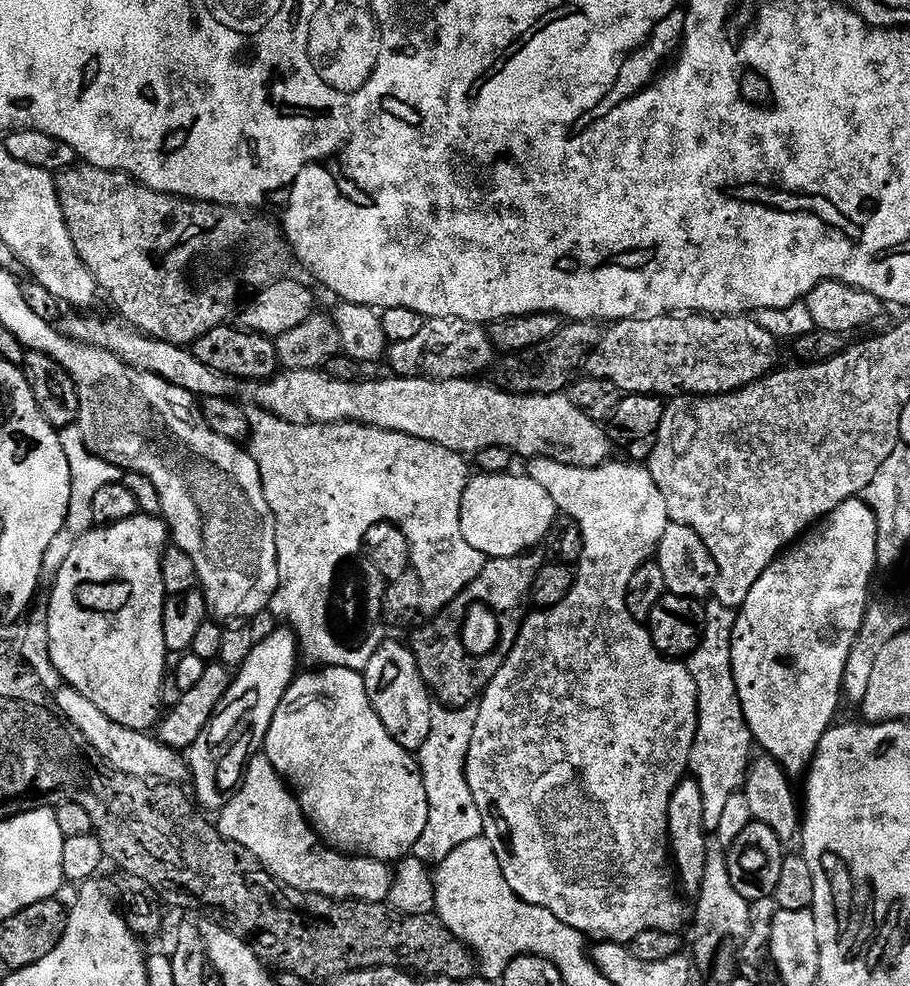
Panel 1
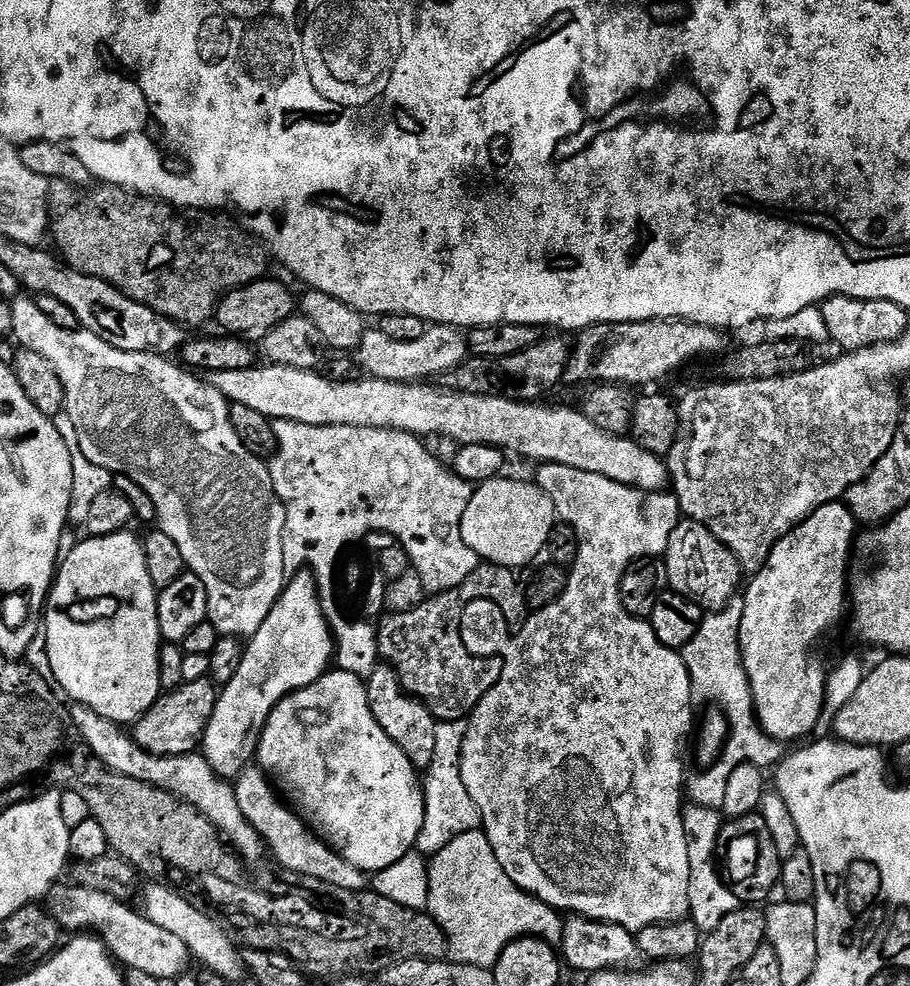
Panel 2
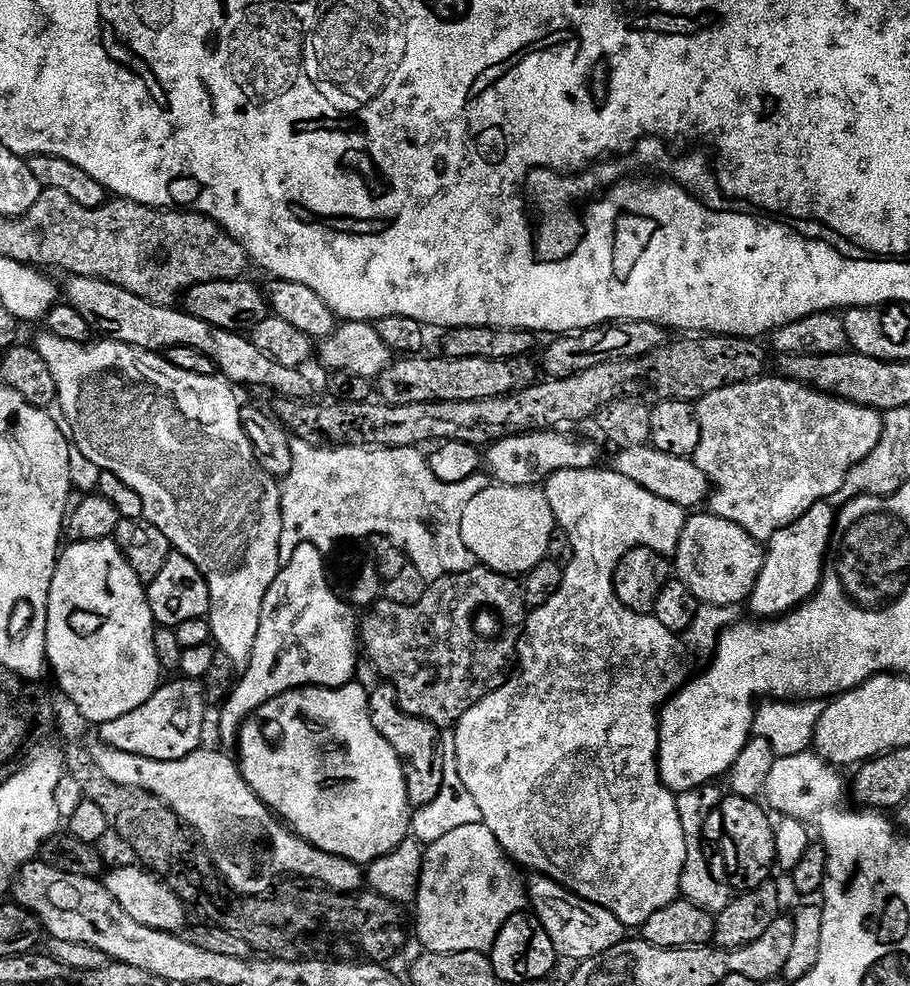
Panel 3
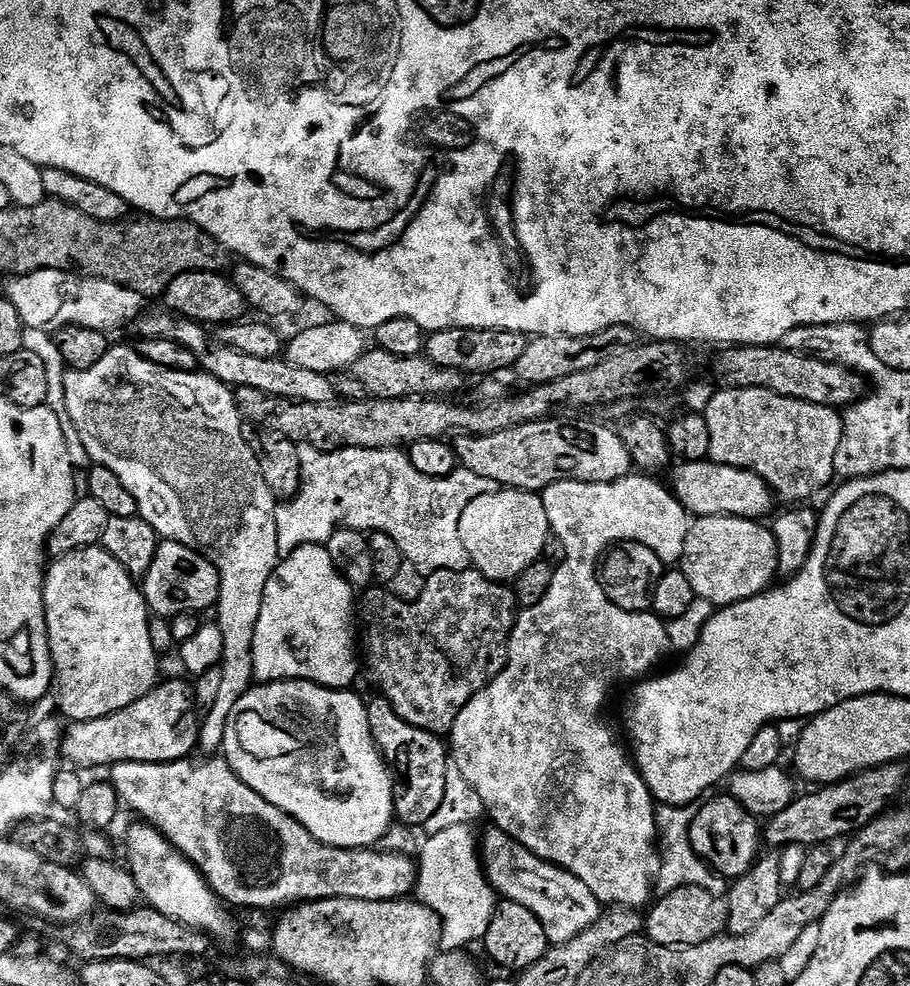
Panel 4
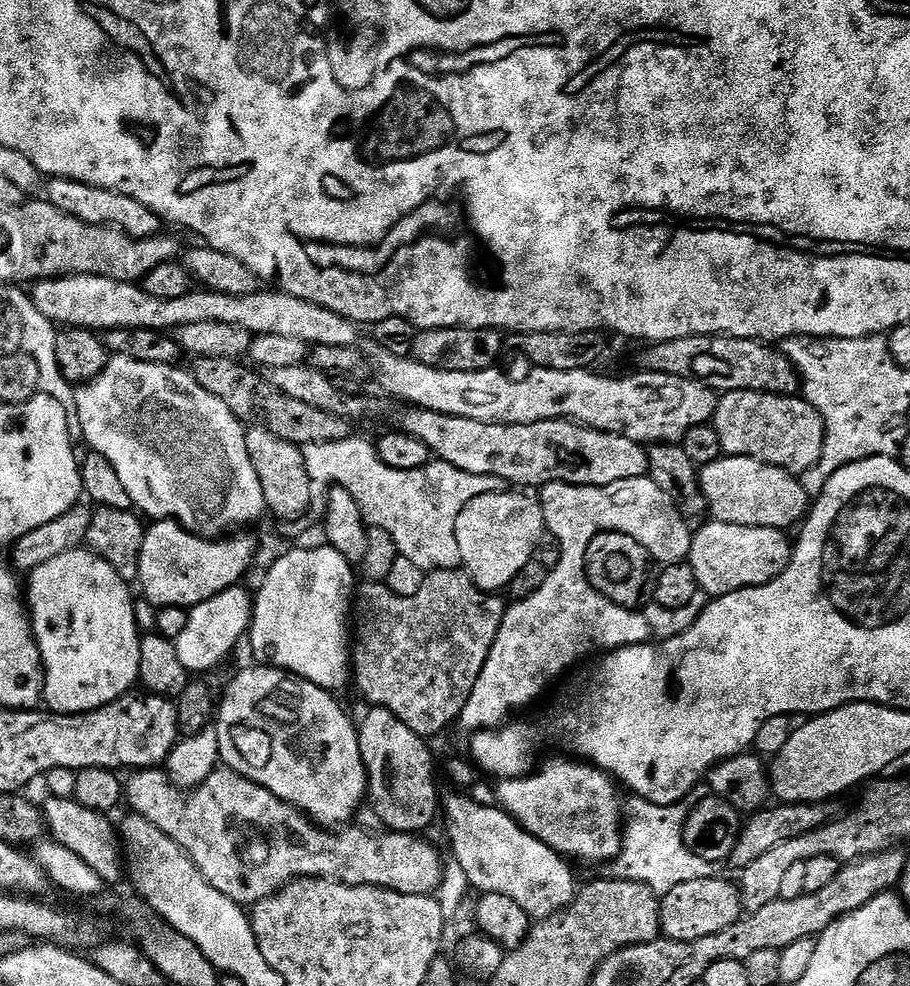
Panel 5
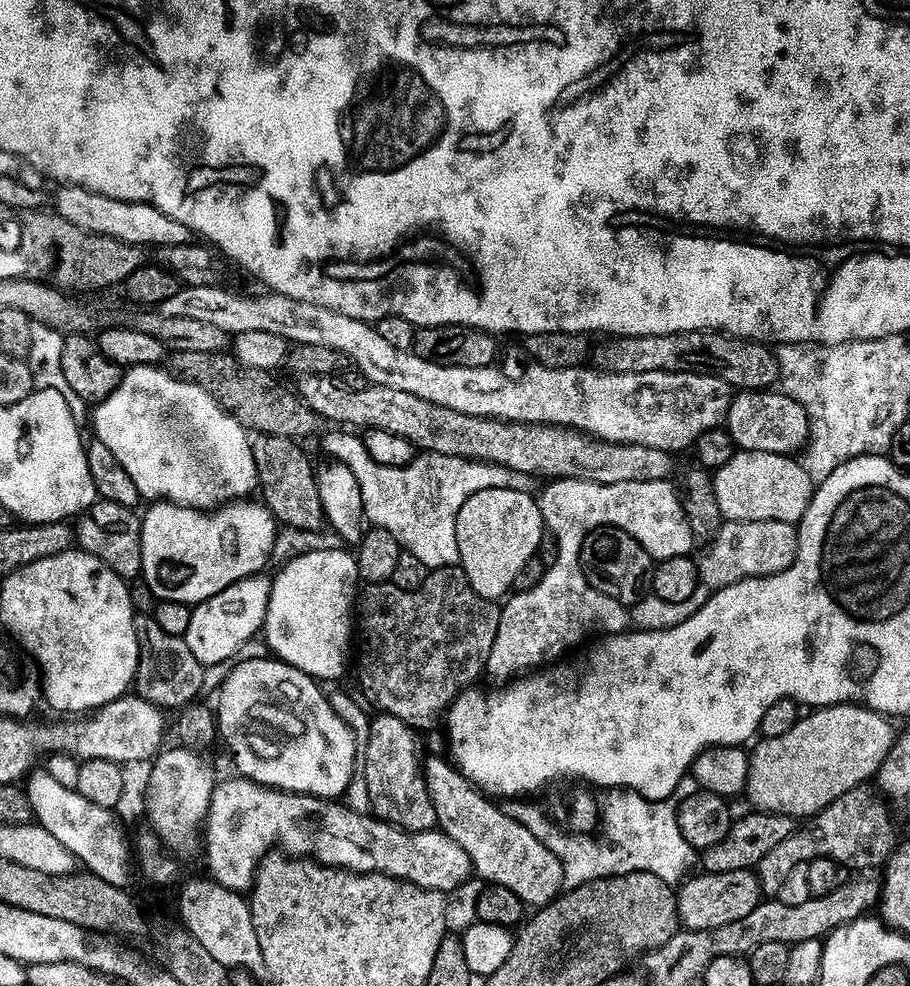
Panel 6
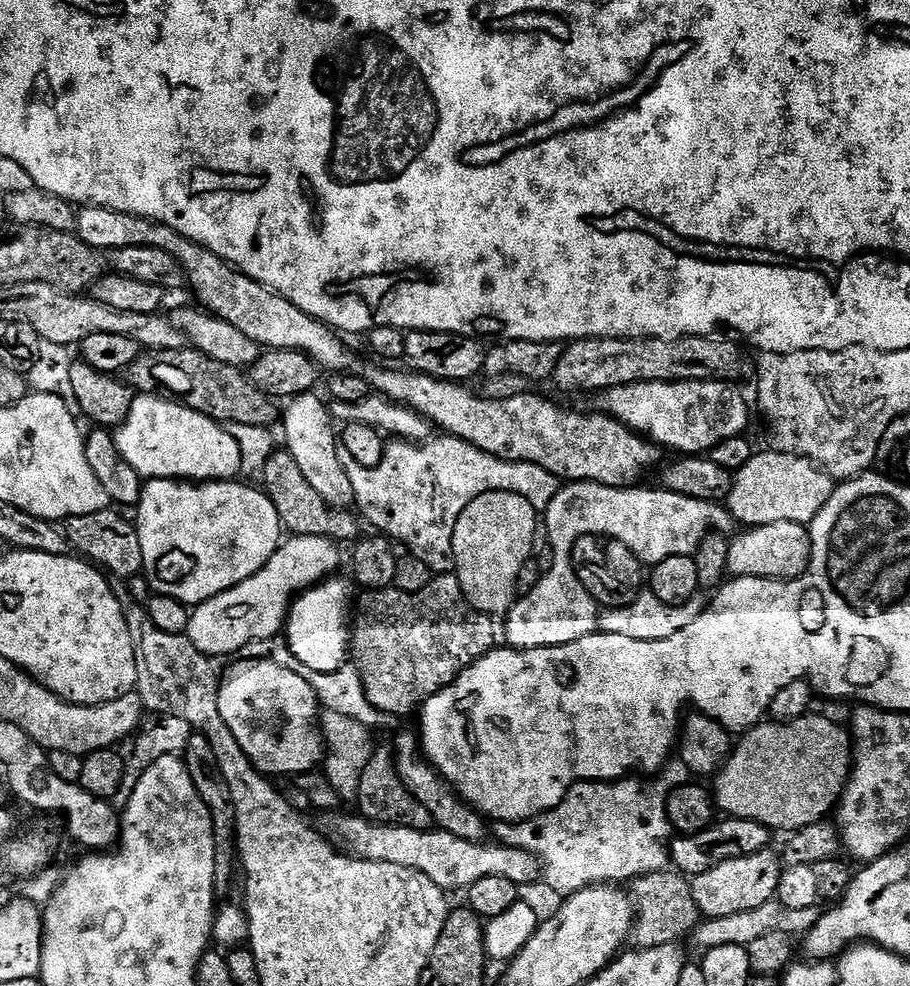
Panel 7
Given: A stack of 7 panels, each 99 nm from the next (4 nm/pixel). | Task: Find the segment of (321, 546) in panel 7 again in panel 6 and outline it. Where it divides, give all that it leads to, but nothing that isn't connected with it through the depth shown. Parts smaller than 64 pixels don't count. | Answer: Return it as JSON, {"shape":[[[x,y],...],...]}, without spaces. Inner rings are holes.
{"shape":[[[264,574],[251,576],[249,580],[230,586],[207,604],[192,608],[190,630],[186,630],[184,641],[205,669],[212,670],[215,664],[224,664],[227,660],[235,661],[241,655],[240,647],[263,633],[272,597],[272,580],[266,577]]]}

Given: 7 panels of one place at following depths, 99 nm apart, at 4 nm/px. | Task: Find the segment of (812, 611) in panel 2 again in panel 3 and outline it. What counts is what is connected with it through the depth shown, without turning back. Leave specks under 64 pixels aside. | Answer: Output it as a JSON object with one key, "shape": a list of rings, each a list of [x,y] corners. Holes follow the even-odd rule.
{"shape":[[[831,503],[815,504],[802,514],[790,526],[778,530],[766,542],[762,574],[750,597],[753,617],[779,618],[799,608],[805,600],[810,599],[818,590],[824,576],[826,557],[832,543],[832,529],[836,527],[836,512]]]}

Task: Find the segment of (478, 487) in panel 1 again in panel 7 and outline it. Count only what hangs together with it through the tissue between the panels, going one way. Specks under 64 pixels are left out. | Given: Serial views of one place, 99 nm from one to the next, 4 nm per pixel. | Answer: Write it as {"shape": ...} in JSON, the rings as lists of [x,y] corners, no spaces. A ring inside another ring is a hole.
{"shape":[[[484,492],[462,510],[462,514],[456,519],[452,535],[454,575],[460,579],[466,598],[478,611],[487,612],[489,616],[496,618],[499,617],[499,612],[500,615],[507,613],[516,603],[518,570],[522,570],[527,560],[533,559],[532,547],[536,544],[536,526],[538,530],[538,514],[534,506],[530,506],[526,498],[513,492]]]}

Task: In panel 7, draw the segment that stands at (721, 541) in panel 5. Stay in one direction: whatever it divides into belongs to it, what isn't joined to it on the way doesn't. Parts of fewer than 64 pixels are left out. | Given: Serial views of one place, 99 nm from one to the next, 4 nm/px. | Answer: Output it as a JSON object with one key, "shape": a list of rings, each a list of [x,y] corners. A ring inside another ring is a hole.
{"shape":[[[770,522],[757,528],[748,526],[738,532],[731,537],[728,546],[726,563],[729,577],[753,576],[767,580],[793,580],[806,571],[812,560],[811,531],[798,522]]]}

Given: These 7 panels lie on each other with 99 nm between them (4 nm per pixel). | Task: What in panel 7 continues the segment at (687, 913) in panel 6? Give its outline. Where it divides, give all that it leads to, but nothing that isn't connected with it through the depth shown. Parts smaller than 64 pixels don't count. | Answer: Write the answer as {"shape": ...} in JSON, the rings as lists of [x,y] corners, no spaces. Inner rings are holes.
{"shape":[[[772,850],[722,862],[714,866],[714,870],[706,870],[706,874],[691,877],[694,902],[698,906],[701,917],[710,920],[730,918],[730,914],[743,914],[746,910],[755,910],[757,906],[774,899],[781,871],[781,857],[777,853],[775,856]]]}

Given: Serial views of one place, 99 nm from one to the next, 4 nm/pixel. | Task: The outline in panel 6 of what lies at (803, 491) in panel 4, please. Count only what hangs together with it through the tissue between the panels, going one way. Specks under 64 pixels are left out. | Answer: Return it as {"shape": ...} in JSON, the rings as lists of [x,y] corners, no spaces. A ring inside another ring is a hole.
{"shape":[[[779,390],[740,392],[732,401],[726,427],[737,449],[742,452],[792,456],[810,439],[810,425],[804,407]]]}

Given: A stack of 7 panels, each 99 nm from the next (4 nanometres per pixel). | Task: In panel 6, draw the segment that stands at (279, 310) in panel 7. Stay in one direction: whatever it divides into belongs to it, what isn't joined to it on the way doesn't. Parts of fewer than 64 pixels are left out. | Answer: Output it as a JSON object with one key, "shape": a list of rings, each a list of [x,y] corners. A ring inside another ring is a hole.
{"shape":[[[64,186],[59,191],[54,205],[56,215],[70,222],[70,226],[78,226],[78,230],[86,230],[86,234],[109,236],[120,240],[123,244],[137,246],[145,246],[144,244],[178,246],[193,243],[194,233],[186,226],[182,226],[182,222],[174,222],[174,218],[162,214],[149,204],[127,204],[86,190],[83,186]]]}

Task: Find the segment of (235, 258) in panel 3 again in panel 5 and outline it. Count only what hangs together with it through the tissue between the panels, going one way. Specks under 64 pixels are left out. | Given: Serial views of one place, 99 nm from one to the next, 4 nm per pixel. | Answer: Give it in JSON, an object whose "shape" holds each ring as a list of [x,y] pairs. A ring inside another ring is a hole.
{"shape":[[[40,198],[40,200],[32,200],[29,199],[27,202],[20,205],[18,208],[18,222],[22,222],[22,226],[30,226],[30,234],[32,234],[32,238],[36,236],[38,238],[38,234],[40,234],[40,238],[42,238],[42,250],[48,254],[46,256],[46,262],[44,262],[44,268],[46,268],[46,272],[48,274],[52,274],[52,280],[54,280],[54,274],[62,276],[101,276],[102,278],[110,278],[111,280],[117,280],[118,282],[126,282],[127,284],[135,284],[137,282],[143,281],[145,276],[150,274],[150,270],[154,270],[158,266],[162,266],[163,264],[173,263],[181,255],[182,247],[180,248],[180,244],[175,240],[172,236],[167,236],[167,234],[161,234],[159,236],[151,236],[150,238],[142,238],[139,240],[138,238],[134,238],[130,234],[126,234],[122,230],[118,230],[117,228],[107,228],[107,226],[94,226],[93,224],[87,224],[86,222],[82,222],[76,216],[67,216],[66,214],[62,214],[62,210],[58,210],[54,205],[48,203],[47,199]]]}

